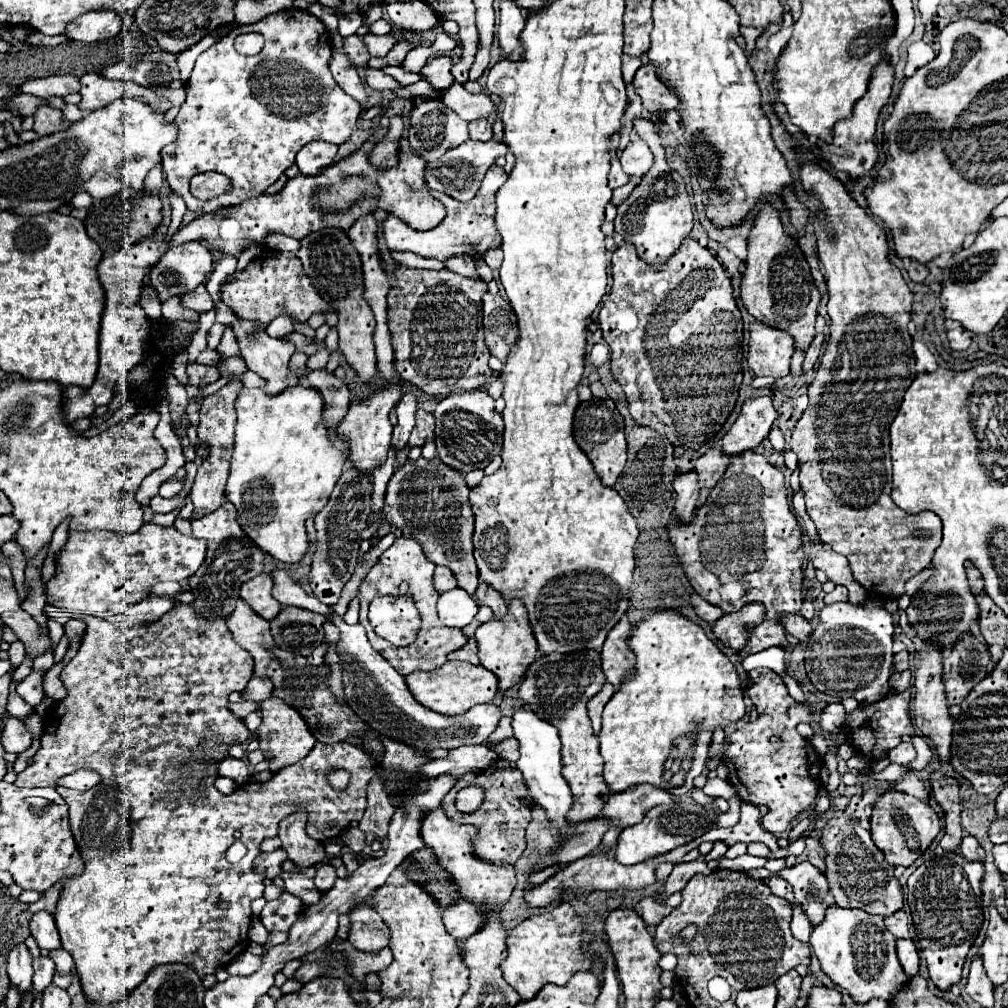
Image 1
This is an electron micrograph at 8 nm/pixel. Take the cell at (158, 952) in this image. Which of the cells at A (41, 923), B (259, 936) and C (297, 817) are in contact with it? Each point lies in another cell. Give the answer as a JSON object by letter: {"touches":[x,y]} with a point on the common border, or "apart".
{"A":{"touches":[58,930]},"B":{"touches":[248,930]},"C":{"touches":[305,824]}}

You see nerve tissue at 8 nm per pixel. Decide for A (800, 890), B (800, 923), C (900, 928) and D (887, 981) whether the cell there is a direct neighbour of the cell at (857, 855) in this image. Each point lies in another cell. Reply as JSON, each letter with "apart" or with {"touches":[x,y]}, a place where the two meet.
{"A":{"touches":[829,889]},"B":"apart","C":{"touches":[893,914]},"D":{"touches":[860,909]}}

